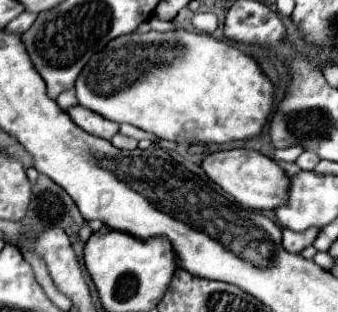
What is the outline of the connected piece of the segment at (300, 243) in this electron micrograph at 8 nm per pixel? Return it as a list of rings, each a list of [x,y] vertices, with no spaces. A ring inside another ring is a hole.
[[[309,227],[307,231],[301,231],[301,233],[283,229],[283,247],[289,253],[301,253],[305,247],[313,245],[313,241],[317,239],[317,233],[319,233],[317,227]]]

